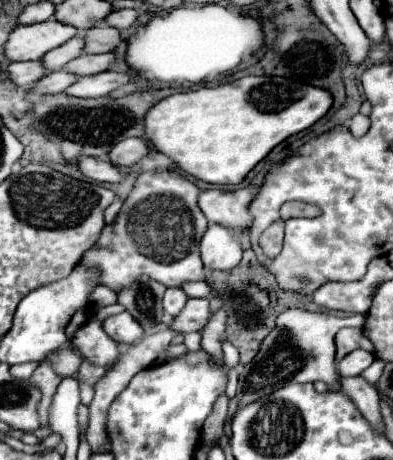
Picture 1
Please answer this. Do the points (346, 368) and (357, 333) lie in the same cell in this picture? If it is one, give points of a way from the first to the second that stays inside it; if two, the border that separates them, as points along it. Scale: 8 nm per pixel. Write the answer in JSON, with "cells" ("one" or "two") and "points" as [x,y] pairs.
{"cells":"two","points":[[336,361],[341,360],[341,358],[344,358],[347,354],[349,354],[349,352],[352,352],[353,350],[363,349],[372,352]]}

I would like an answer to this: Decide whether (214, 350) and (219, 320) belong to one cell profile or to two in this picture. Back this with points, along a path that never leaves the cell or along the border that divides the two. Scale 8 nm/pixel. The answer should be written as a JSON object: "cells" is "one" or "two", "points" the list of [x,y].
{"cells":"one","points":[[212,347]]}

